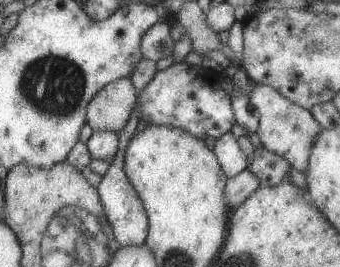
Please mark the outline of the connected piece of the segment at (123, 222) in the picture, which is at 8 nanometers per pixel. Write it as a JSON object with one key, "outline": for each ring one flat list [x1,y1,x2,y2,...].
{"outline":[[133,111,128,124,123,129,123,134,119,140,119,151,114,158,113,165,109,167,107,175,103,177,103,180,99,185,97,185,97,192,101,199,101,204,103,205,105,215,109,224,112,226,115,240,121,246,139,246,144,245,147,237,149,235,149,221,148,216,145,211,145,207,135,191,135,187,131,184,131,181,127,178,125,174,125,153,127,152,127,147,133,138,137,125,139,124,139,115,137,112]]}

